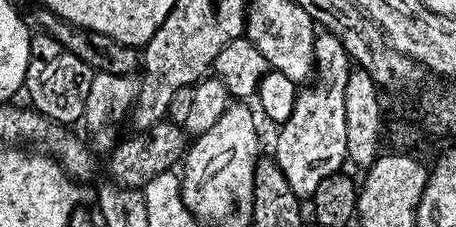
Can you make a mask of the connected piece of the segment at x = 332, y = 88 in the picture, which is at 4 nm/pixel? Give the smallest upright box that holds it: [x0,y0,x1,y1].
[274,31,354,199]

